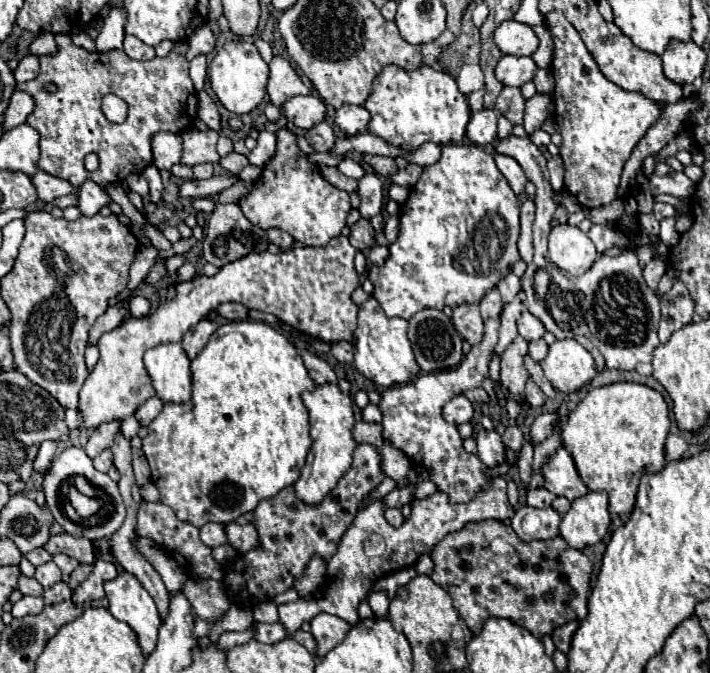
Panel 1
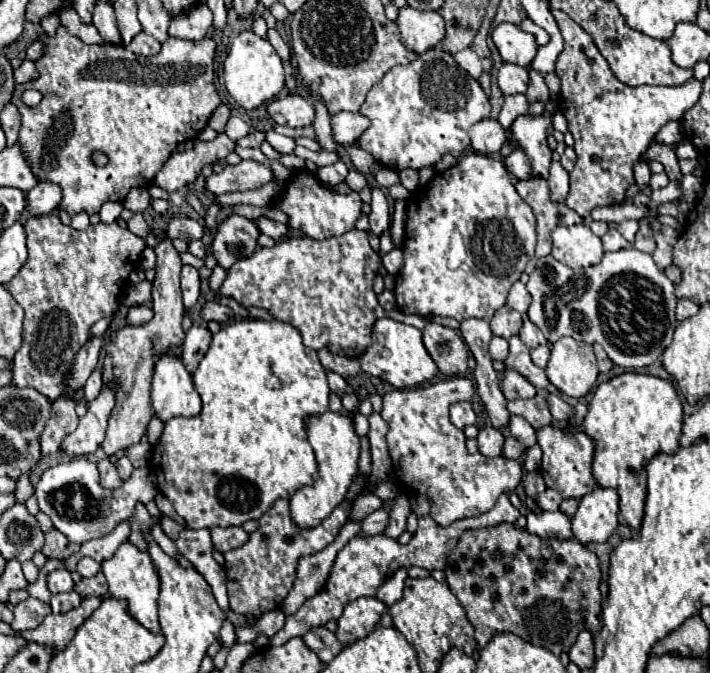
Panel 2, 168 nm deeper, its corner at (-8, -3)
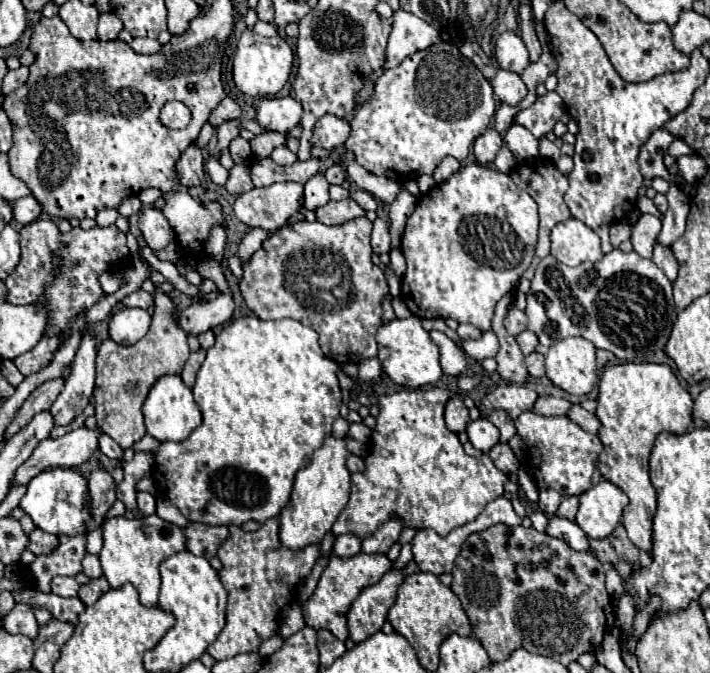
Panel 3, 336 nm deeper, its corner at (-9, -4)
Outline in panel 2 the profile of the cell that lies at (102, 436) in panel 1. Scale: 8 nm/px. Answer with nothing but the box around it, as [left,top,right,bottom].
[100,237,184,457]

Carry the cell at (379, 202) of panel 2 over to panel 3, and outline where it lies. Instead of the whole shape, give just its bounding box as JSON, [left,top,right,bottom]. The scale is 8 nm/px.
[371,218,391,254]

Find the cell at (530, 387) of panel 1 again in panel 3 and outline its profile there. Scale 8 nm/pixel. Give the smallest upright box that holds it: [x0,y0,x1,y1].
[567,404,601,434]

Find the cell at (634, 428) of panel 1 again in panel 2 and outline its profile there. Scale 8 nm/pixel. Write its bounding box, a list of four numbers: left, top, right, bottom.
[582,373,682,529]

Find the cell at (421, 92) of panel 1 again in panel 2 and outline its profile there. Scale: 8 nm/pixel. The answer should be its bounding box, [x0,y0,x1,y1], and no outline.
[358,49,490,171]

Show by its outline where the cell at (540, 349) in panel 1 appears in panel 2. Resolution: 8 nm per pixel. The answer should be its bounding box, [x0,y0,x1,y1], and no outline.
[530,345,550,367]

